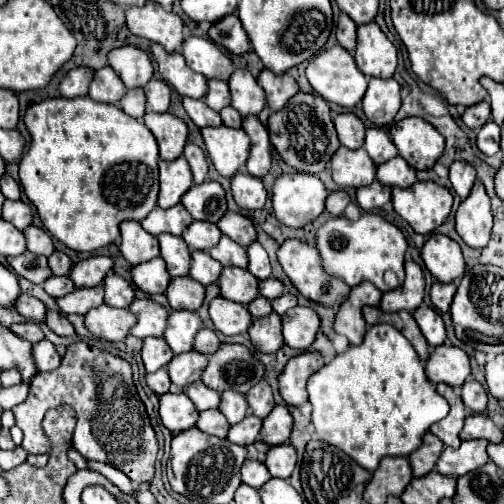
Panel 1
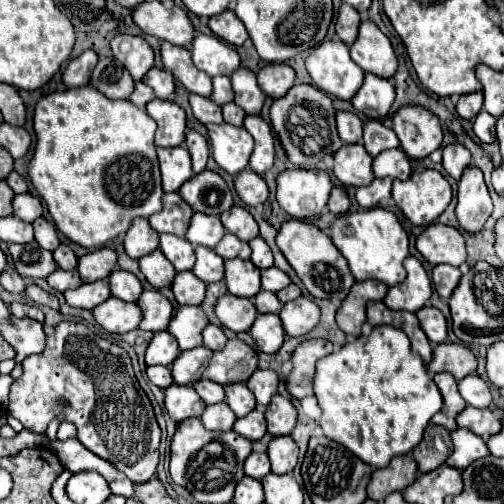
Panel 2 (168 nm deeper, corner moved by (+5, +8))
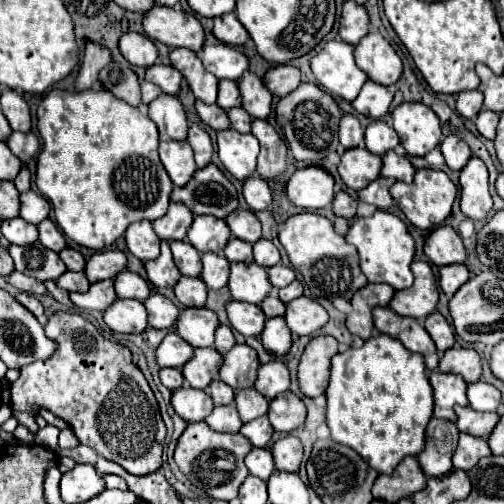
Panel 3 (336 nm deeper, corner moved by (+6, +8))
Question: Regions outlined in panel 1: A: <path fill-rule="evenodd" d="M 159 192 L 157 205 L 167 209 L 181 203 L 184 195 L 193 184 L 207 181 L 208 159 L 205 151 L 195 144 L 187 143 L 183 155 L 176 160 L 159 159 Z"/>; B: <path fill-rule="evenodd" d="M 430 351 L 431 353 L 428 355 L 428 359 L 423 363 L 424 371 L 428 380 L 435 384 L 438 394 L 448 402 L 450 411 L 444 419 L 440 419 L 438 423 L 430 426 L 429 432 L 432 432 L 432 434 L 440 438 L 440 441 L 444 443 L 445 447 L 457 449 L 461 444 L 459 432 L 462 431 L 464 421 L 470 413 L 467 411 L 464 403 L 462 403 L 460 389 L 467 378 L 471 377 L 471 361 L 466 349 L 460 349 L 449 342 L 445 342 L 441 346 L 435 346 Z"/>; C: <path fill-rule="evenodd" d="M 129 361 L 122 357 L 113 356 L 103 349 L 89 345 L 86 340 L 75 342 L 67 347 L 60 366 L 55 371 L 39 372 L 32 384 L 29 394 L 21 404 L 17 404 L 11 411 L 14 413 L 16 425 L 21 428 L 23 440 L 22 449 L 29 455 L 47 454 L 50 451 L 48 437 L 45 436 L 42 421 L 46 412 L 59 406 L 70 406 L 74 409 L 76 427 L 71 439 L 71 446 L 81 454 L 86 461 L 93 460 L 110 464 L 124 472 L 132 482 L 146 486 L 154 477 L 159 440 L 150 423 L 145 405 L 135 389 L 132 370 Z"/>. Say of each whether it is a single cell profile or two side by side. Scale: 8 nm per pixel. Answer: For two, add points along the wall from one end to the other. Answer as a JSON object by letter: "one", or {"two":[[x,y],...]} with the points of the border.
{"A":{"two":[[183,154],[189,166],[193,183]]},"B":{"two":[[435,385],[438,382],[443,382],[459,390]]},"C":"one"}

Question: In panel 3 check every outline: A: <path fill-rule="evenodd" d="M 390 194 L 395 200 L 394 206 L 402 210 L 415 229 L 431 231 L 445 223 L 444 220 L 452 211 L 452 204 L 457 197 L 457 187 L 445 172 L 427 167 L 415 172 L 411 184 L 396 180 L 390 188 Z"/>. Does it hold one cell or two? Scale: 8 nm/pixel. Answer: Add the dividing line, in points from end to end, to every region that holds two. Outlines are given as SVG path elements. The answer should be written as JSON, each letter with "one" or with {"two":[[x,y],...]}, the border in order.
{"A":"one"}

